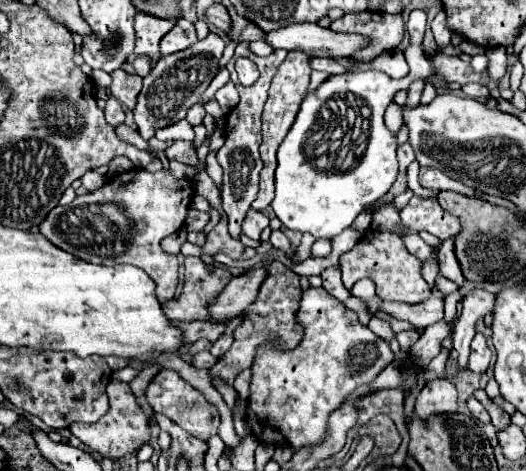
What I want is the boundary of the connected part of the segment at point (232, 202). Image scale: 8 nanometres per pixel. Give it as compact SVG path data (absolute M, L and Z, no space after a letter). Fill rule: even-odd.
M239 43L243 45L243 51L235 49L233 59L227 63L227 69L231 71L231 81L235 83L235 69L233 63L237 57L249 57L251 61L257 63L259 67L259 79L255 85L251 87L241 87L239 83L235 83L237 91L239 91L239 105L235 109L229 111L227 115L227 127L225 127L225 145L217 151L217 161L223 167L223 211L227 215L229 221L229 235L239 239L241 235L241 221L247 213L247 209L251 207L251 203L257 197L259 191L259 171L261 171L261 159L259 159L259 145L261 145L261 113L263 113L263 105L265 105L265 97L267 97L267 89L271 83L271 77L275 75L275 69L281 65L285 51L275 51L267 57L259 57L255 53L249 51L249 43Z

